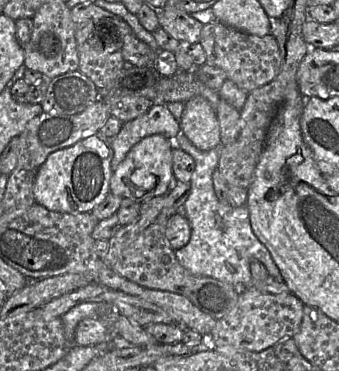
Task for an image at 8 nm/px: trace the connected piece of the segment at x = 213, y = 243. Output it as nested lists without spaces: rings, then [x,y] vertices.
[[[182,133],[174,138],[175,147],[188,153],[195,160],[195,171],[190,181],[189,197],[182,206],[182,213],[191,225],[191,238],[187,245],[175,250],[179,263],[196,276],[207,276],[229,283],[238,289],[248,287],[252,282],[250,261],[258,260],[268,274],[278,281],[284,281],[281,272],[268,249],[258,240],[251,228],[247,204],[233,207],[221,203],[213,186],[213,173],[218,168],[222,144],[207,151],[196,148]]]

